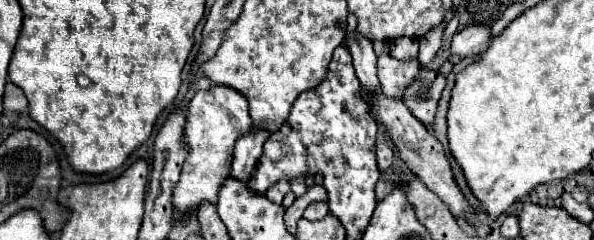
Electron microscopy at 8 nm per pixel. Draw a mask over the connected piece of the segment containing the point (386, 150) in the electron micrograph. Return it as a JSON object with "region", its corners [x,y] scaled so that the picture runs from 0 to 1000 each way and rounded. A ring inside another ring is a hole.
{"region":[[[638,567],[635,575],[635,675],[638,675],[638,708],[648,717],[658,692],[658,667],[662,667],[662,617],[652,592],[645,592],[645,575]]]}

